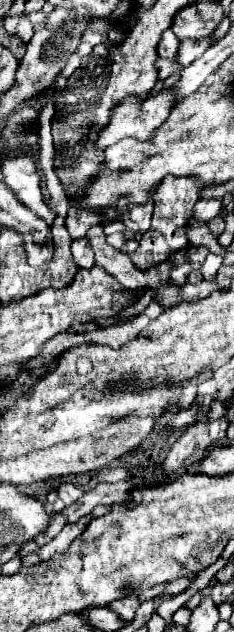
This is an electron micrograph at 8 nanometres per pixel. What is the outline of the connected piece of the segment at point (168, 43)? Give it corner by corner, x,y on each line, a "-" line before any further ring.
172,28
166,30
166,34
162,34
162,42
158,42
158,56
160,58
168,58
168,60
176,60
176,52
178,52
178,38
174,36

